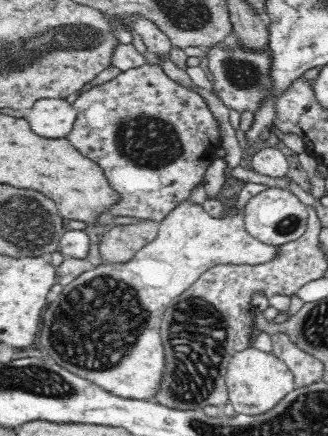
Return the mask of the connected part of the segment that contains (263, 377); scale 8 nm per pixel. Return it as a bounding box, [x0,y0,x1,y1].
[225,345,295,415]

